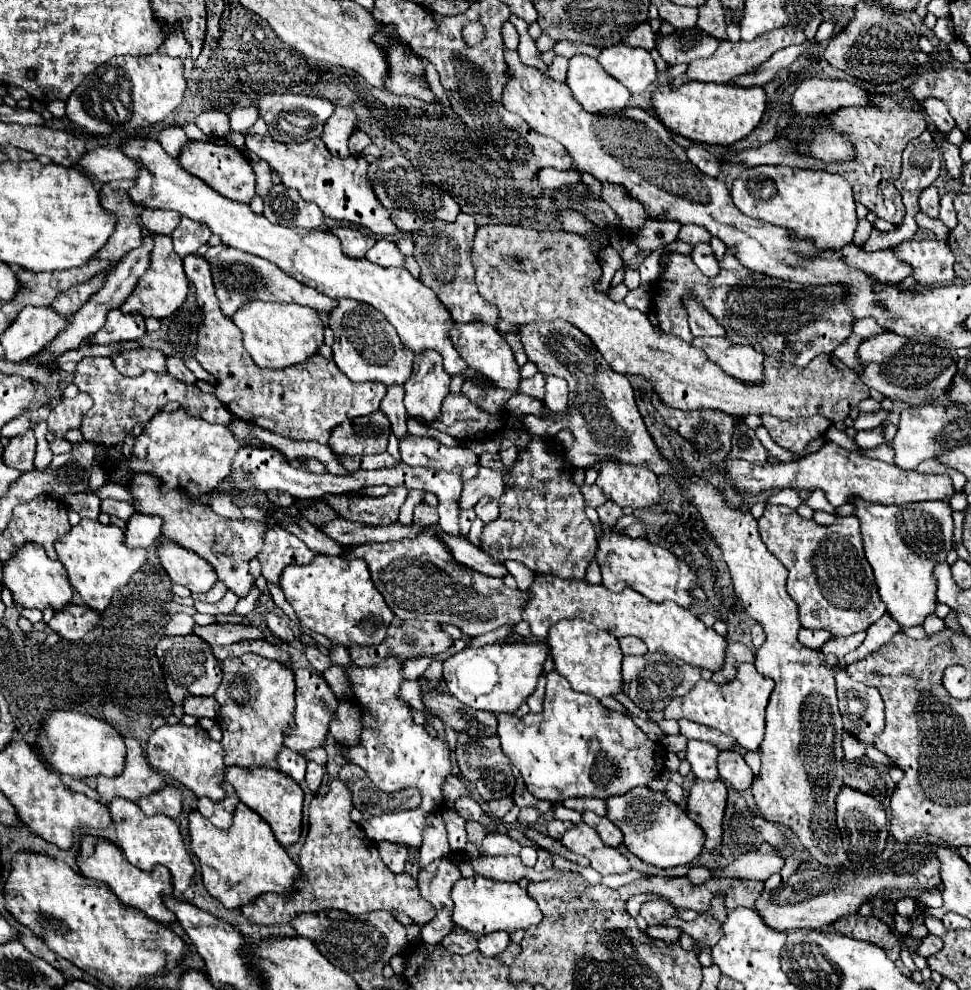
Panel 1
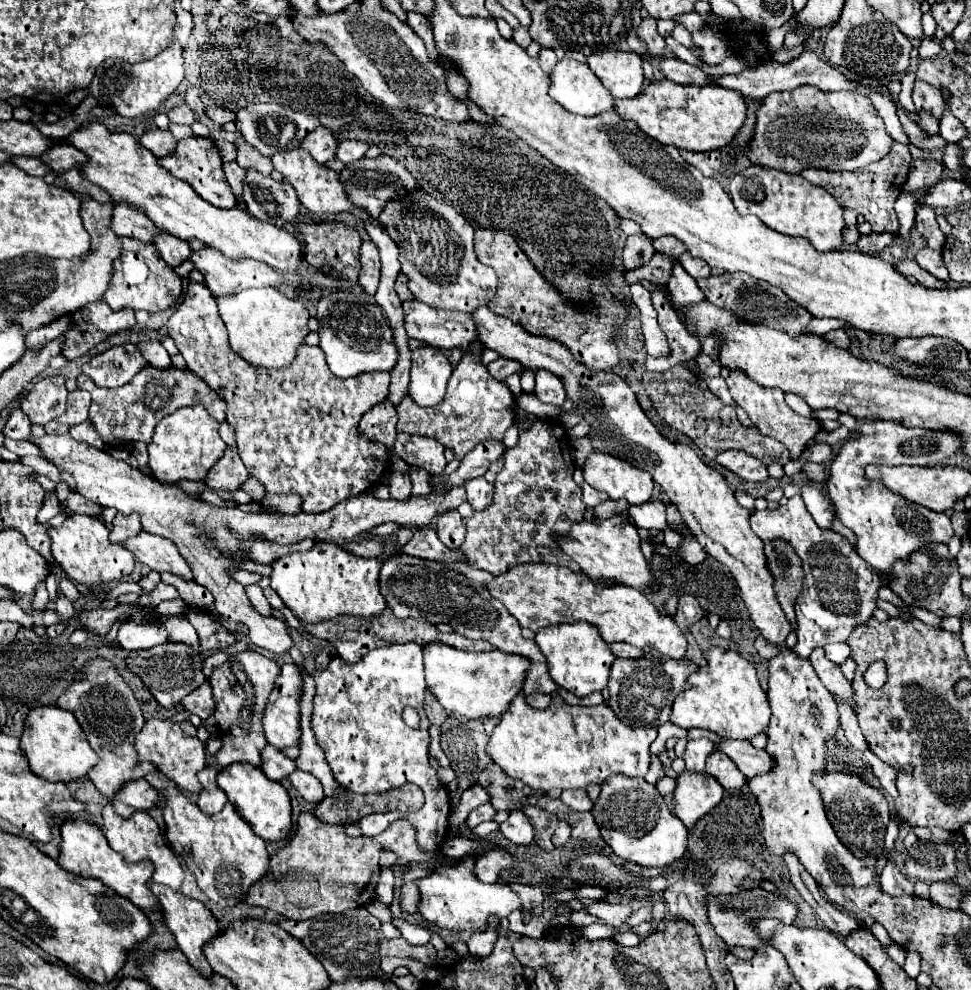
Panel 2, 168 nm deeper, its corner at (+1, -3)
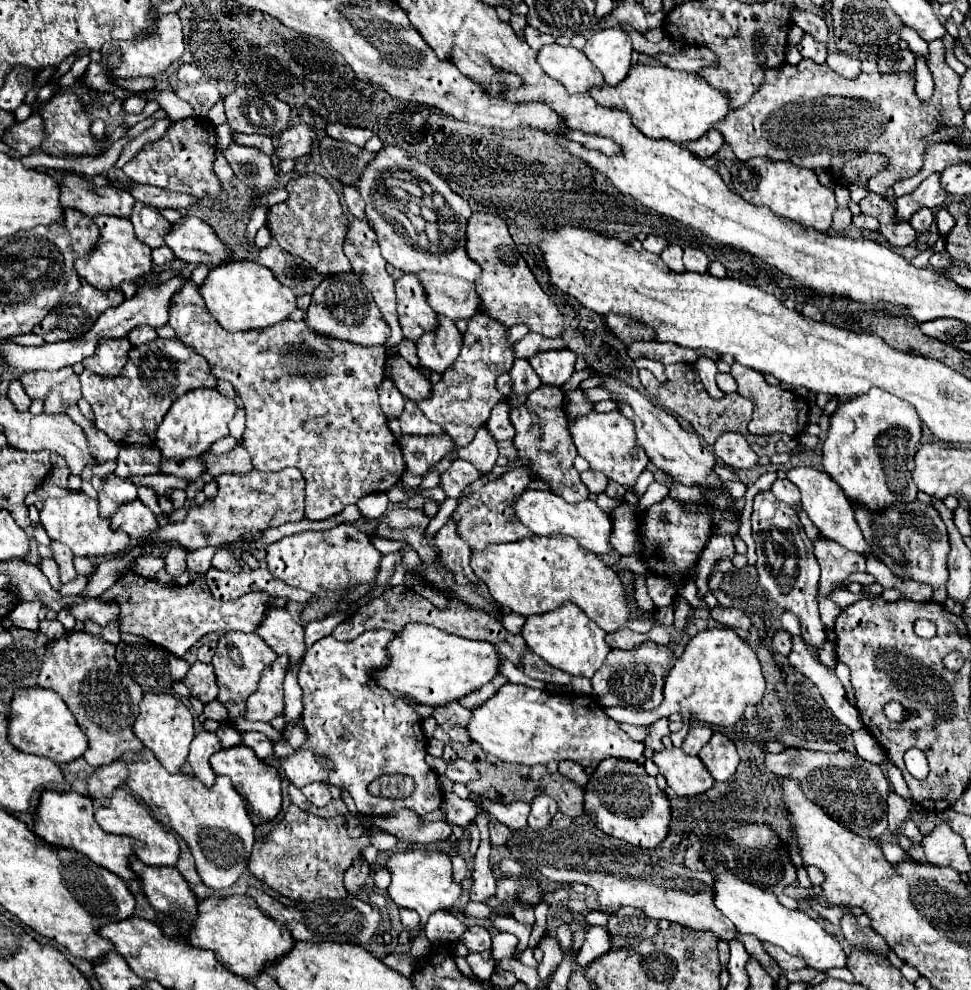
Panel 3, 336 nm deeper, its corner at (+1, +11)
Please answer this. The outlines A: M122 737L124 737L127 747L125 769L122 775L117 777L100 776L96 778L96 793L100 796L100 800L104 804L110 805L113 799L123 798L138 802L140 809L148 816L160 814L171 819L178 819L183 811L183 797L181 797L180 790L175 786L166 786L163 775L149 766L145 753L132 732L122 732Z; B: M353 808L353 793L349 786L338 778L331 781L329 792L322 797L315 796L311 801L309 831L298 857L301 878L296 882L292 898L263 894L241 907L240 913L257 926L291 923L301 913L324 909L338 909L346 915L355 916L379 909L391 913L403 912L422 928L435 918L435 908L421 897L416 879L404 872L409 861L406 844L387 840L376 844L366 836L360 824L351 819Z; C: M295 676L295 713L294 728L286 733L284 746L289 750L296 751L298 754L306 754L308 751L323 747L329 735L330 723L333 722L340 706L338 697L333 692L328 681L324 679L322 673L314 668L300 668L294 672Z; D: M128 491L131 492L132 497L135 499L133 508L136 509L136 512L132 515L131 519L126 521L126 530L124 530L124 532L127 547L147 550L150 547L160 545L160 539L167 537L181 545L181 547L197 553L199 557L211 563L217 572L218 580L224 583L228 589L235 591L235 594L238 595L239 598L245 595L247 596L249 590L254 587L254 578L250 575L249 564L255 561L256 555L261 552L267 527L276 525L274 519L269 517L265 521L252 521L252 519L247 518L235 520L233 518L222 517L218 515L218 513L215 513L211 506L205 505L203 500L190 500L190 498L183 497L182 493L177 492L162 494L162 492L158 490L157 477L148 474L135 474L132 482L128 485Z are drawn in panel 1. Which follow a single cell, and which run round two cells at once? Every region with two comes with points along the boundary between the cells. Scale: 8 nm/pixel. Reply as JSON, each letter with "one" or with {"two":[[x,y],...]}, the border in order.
{"A":{"two":[[165,786],[148,797],[143,797],[139,802]]},"B":{"two":[[377,844],[376,849],[380,859],[393,872],[403,872]]},"C":"one","D":{"two":[[136,512],[156,514],[163,522],[161,531],[164,536]]}}

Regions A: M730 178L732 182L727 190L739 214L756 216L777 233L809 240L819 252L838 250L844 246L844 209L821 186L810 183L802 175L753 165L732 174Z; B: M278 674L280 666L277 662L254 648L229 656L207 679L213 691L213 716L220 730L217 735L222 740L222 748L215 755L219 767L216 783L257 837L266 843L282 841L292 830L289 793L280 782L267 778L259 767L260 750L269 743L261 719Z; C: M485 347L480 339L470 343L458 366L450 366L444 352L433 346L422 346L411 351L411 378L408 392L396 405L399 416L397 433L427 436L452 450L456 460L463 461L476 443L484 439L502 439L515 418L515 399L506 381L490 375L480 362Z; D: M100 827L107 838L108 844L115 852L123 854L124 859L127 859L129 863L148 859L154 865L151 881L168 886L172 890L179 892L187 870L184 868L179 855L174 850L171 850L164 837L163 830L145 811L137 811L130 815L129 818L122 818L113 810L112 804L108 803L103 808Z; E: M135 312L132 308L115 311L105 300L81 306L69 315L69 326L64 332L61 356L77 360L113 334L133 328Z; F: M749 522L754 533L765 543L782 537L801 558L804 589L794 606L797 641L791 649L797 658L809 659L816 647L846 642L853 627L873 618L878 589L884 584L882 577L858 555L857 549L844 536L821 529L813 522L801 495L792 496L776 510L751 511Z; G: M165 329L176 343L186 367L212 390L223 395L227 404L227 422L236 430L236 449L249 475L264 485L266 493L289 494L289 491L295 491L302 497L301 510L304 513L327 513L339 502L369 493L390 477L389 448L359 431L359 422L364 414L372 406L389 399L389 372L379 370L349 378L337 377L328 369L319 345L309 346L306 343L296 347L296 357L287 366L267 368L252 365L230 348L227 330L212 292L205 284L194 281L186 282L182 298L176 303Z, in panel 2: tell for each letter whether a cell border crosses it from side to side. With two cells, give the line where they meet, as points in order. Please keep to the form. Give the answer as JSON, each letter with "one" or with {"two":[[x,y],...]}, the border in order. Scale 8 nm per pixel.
{"A":"one","B":{"two":[[258,766],[249,762],[234,762],[219,769]]},"C":{"two":[[453,368],[444,395],[435,405],[420,405],[409,395],[408,391]]},"D":"one","E":"one","F":"one","G":"one"}

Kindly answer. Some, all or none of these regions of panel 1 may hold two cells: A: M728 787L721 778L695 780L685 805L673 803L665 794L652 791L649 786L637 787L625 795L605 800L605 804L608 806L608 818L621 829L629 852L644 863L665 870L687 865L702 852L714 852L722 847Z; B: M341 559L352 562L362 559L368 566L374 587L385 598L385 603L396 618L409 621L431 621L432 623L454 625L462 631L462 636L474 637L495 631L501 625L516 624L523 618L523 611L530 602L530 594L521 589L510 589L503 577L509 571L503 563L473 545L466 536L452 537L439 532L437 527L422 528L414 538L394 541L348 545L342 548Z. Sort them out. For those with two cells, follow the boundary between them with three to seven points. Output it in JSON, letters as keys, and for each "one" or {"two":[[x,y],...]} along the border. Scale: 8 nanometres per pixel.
{"A":{"two":[[685,805],[686,812],[703,831],[705,838],[703,848],[705,850]]},"B":{"two":[[440,532],[439,537],[459,562],[474,570],[479,570],[485,574],[502,579]]}}

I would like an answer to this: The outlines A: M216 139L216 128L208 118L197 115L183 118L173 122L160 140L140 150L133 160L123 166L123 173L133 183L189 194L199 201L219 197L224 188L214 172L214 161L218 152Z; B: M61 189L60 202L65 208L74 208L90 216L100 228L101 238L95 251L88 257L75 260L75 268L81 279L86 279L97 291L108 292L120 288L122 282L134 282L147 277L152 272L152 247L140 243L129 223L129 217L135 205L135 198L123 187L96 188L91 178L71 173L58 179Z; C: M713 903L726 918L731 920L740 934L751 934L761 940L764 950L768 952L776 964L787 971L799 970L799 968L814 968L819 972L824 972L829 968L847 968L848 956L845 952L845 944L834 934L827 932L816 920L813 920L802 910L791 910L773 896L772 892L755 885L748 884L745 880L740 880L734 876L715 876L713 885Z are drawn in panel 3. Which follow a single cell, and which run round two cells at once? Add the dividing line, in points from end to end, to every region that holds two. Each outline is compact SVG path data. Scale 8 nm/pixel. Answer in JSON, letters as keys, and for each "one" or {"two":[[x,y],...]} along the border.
{"A":"one","B":{"two":[[92,218],[100,214],[109,214],[128,219]]},"C":{"two":[[762,942],[768,941],[779,945],[785,951],[797,955],[806,965]]}}

